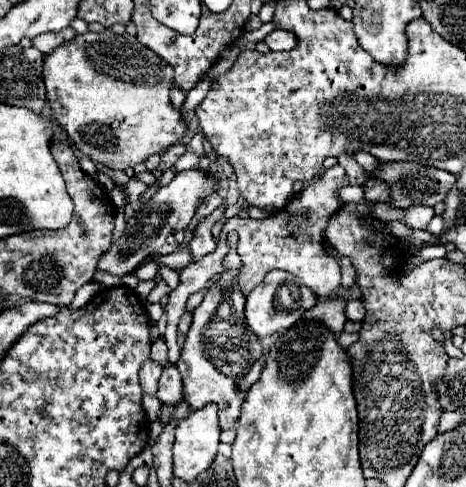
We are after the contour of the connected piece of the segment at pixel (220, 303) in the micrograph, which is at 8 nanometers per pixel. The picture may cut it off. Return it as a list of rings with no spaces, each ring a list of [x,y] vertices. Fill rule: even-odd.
[[[231,250],[224,259],[226,272],[216,284],[208,288],[202,304],[194,310],[194,322],[186,334],[180,364],[176,368],[182,376],[182,392],[186,404],[196,410],[214,402],[218,408],[219,425],[222,430],[234,428],[240,416],[244,394],[238,390],[238,380],[250,370],[250,366],[262,358],[262,344],[258,336],[248,328],[244,318],[246,296],[238,290],[236,270],[240,257]]]

